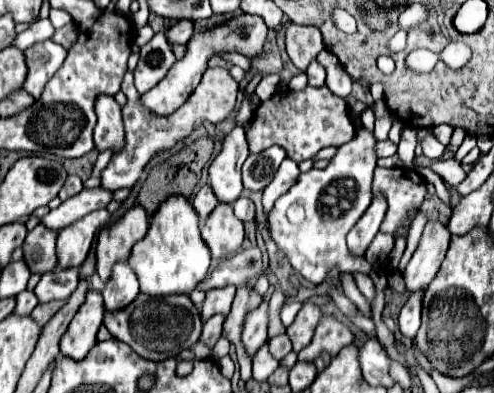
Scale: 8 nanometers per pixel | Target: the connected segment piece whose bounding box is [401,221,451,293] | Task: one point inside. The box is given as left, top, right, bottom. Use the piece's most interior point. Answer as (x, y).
(424, 264)

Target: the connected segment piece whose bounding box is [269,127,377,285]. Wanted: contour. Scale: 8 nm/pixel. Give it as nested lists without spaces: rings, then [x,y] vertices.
[[[357,127],[355,137],[339,147],[329,165],[325,169],[301,173],[297,183],[277,199],[273,213],[269,215],[271,239],[285,253],[291,267],[315,285],[319,285],[333,267],[341,273],[363,269],[363,259],[349,255],[345,235],[371,205],[371,181],[377,167],[373,151],[375,141],[377,139],[369,131]]]

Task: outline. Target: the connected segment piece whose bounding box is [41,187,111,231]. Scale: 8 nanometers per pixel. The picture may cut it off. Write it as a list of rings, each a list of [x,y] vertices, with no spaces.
[[[103,187],[83,189],[81,193],[69,197],[67,201],[63,201],[57,209],[51,209],[51,211],[41,219],[41,223],[43,223],[47,229],[59,231],[59,229],[71,225],[73,221],[85,217],[87,213],[107,207],[109,201],[111,201],[111,193],[109,193],[109,191],[103,191]]]

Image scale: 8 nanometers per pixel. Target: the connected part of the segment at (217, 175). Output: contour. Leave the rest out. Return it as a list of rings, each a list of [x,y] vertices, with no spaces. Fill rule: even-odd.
[[[233,127],[221,145],[221,151],[209,165],[209,183],[221,201],[233,203],[241,195],[241,165],[247,157],[245,131],[243,127]]]

